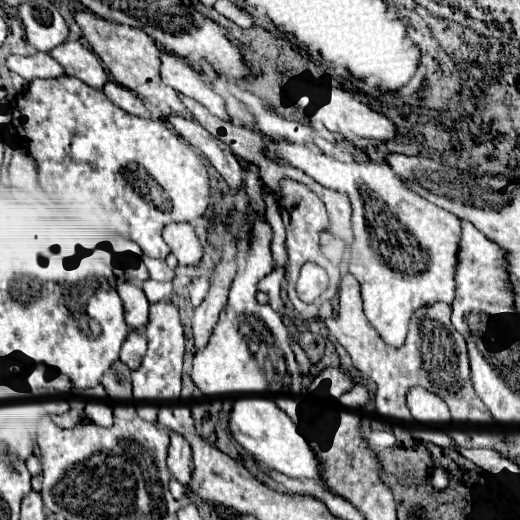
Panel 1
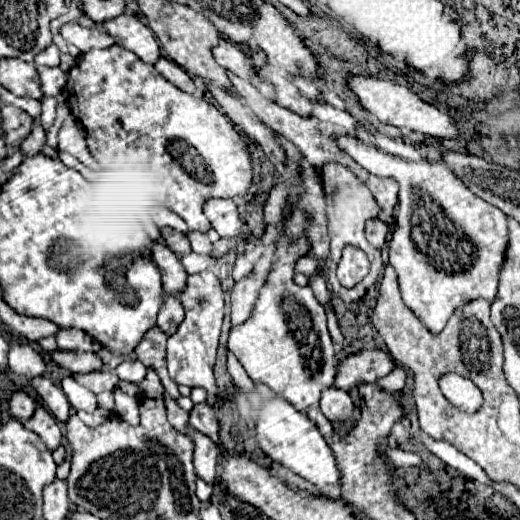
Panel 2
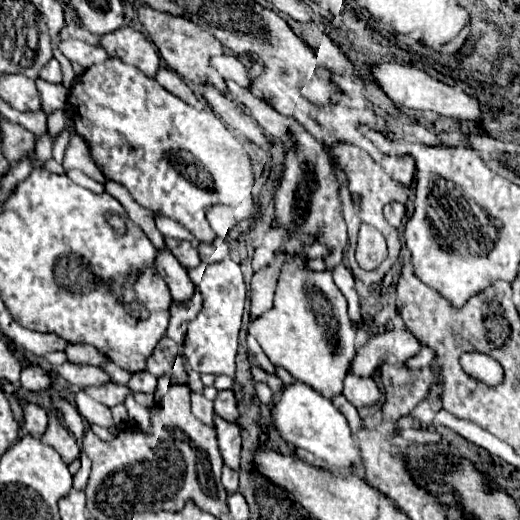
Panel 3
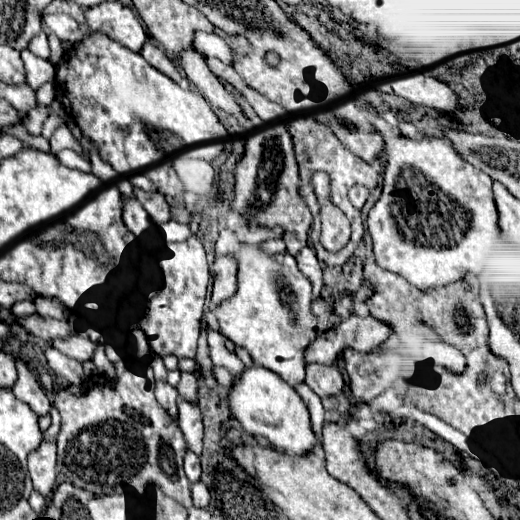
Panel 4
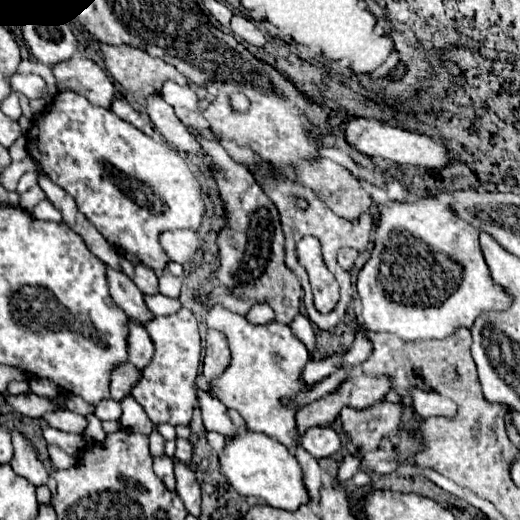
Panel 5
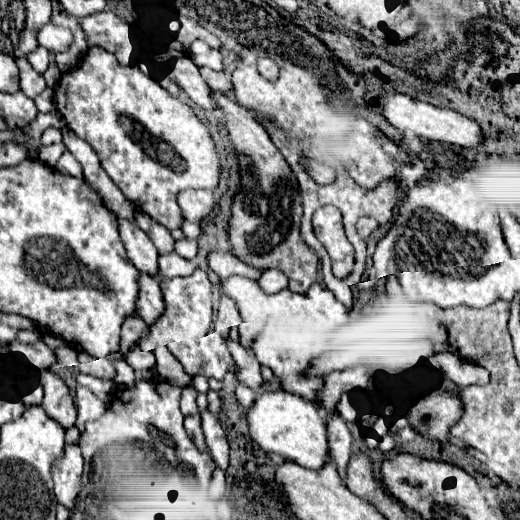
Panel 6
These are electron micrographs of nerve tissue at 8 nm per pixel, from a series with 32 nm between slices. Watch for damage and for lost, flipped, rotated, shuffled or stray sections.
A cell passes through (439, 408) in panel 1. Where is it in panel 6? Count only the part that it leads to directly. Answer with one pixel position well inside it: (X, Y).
(463, 375)

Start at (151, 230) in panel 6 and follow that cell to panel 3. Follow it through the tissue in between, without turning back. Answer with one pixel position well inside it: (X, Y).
(186, 255)

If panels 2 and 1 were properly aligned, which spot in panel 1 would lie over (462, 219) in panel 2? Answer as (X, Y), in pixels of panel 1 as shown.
(418, 224)

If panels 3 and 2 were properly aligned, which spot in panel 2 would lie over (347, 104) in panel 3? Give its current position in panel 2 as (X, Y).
(334, 120)

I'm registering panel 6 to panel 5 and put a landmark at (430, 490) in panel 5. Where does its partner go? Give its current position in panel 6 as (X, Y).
(458, 461)

